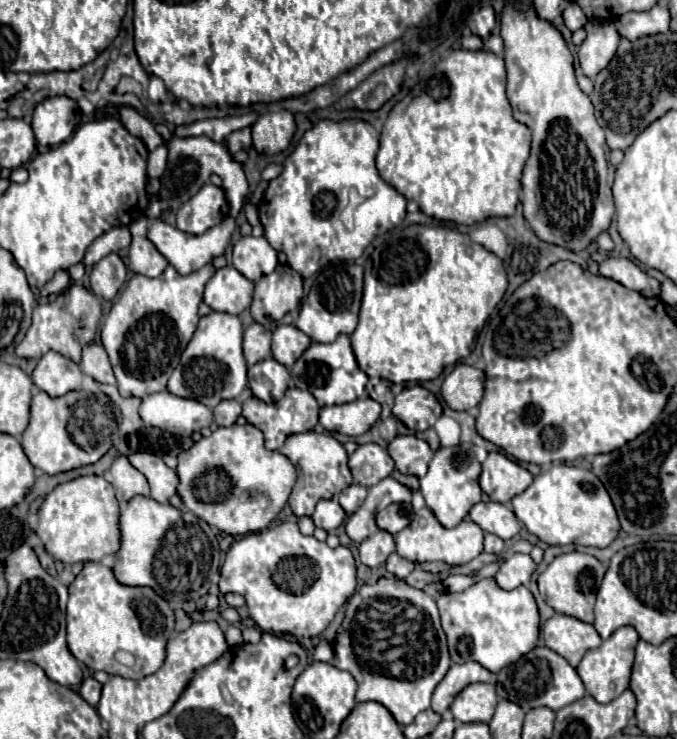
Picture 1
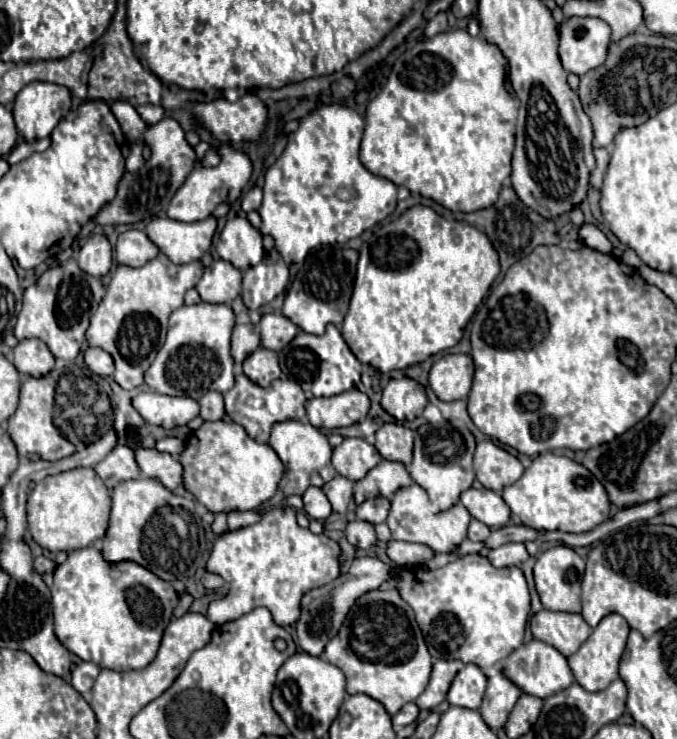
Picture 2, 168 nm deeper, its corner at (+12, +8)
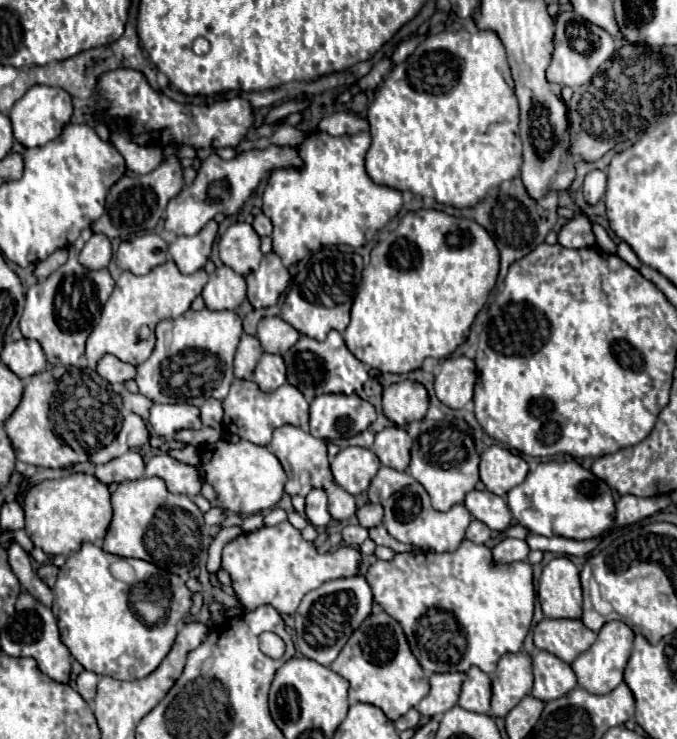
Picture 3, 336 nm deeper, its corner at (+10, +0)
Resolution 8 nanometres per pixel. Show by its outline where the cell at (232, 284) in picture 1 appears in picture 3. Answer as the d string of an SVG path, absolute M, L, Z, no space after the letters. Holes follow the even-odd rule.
M218 267L208 279L202 291L202 299L208 309L232 311L246 299L246 281L230 267Z

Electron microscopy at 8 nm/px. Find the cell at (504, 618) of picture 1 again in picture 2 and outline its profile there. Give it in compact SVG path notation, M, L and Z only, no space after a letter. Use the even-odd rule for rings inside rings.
M470 553L434 571L402 567L396 589L412 607L434 659L458 659L486 669L506 659L524 641L530 593L520 567L496 569L486 557Z

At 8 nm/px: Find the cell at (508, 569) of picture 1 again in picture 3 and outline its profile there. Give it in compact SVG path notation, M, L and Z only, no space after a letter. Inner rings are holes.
M504 539L492 549L492 559L494 563L516 563L516 561L526 561L530 553L530 547L522 539Z

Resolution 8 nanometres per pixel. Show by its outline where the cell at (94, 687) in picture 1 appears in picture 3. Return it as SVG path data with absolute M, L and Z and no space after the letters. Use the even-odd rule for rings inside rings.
M82 671L76 679L76 687L78 687L78 693L82 695L82 699L90 703L98 689L98 675L92 671Z

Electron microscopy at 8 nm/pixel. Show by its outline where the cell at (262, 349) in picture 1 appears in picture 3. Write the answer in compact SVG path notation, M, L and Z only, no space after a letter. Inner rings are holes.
M242 335L236 357L234 357L234 377L238 379L252 379L254 367L262 355L260 341L252 335Z

